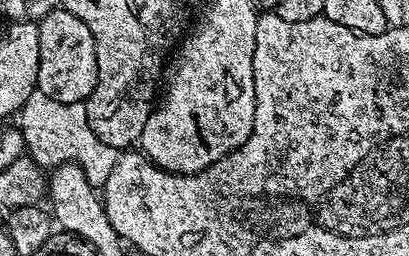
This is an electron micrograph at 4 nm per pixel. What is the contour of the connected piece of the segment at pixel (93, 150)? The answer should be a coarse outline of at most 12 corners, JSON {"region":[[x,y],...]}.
{"region":[[35,89],[33,153],[91,188],[117,181],[123,151],[92,129],[85,101]]}

